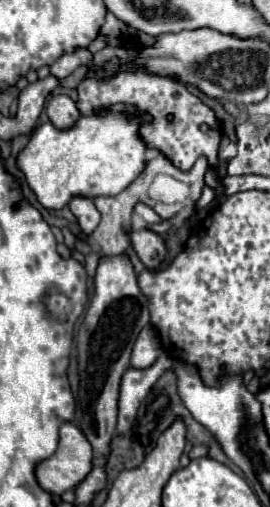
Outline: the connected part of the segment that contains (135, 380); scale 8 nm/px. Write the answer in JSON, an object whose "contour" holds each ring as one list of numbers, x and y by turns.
{"contour":[[163,353,149,369,133,369,133,367,129,367,123,373,121,395,119,395,117,433,125,435,131,429,141,401,155,387,153,383,157,383,157,379,171,367,173,367,173,359,167,353]]}

